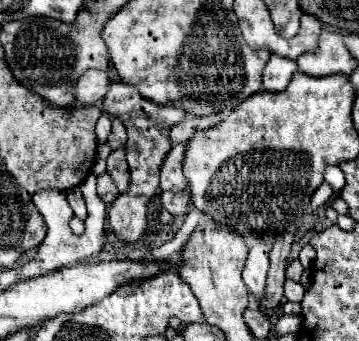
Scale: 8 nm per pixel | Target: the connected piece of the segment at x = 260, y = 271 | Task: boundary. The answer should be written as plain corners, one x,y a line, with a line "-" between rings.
260,240
258,244
254,244
250,248
250,254
248,254
244,270
242,270
242,278
248,286
248,290
258,300
264,298
264,284
266,284
266,274
268,274
268,268
270,268
268,254
270,254
270,246
264,240

